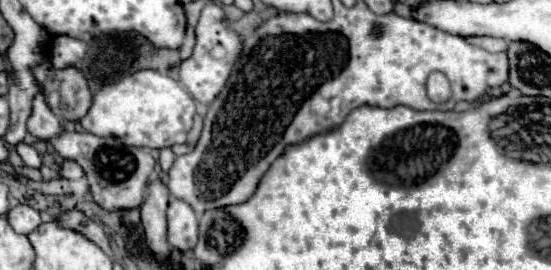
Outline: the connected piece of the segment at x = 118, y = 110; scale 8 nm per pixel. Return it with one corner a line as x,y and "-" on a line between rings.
139,70
135,74
125,76
119,82
105,84
93,96
93,104
87,116
79,120
79,124
89,134
101,138
115,136
125,146
161,150
185,142
187,132
193,124
193,114
195,114
195,102
191,94
177,80
157,70

